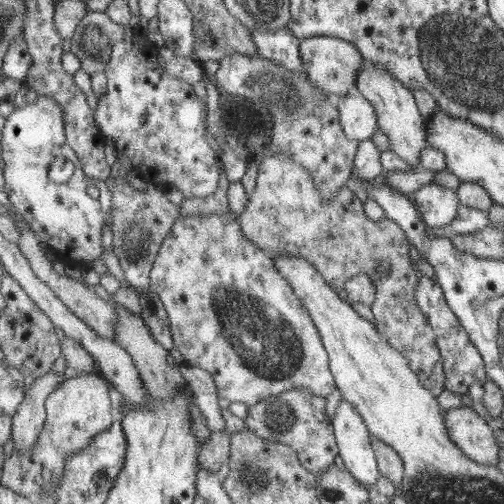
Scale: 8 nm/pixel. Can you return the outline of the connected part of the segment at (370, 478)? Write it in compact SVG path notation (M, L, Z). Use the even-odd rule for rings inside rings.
M341 398L331 422L345 470L372 493L381 472L376 468L365 419L351 402Z

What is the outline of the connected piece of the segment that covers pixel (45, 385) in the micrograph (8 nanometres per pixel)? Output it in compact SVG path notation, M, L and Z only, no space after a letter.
M69 369L63 376L50 370L46 375L34 380L25 400L21 402L20 408L12 418L11 438L15 452L27 452L37 444L45 426L45 418L48 416L44 410L44 402L58 385L66 382L73 374L76 373Z

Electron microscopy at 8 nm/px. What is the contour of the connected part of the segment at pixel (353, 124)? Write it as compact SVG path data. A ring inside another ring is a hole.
M356 86L345 95L336 98L338 110L341 111L341 123L347 135L357 141L372 138L379 128L373 106L364 98Z

